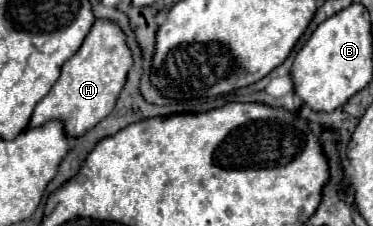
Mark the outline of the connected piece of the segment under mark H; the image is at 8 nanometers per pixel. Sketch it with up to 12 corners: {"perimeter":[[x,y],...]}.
{"perimeter":[[97,18],[35,106],[83,136],[117,104],[133,66],[127,36]]}

